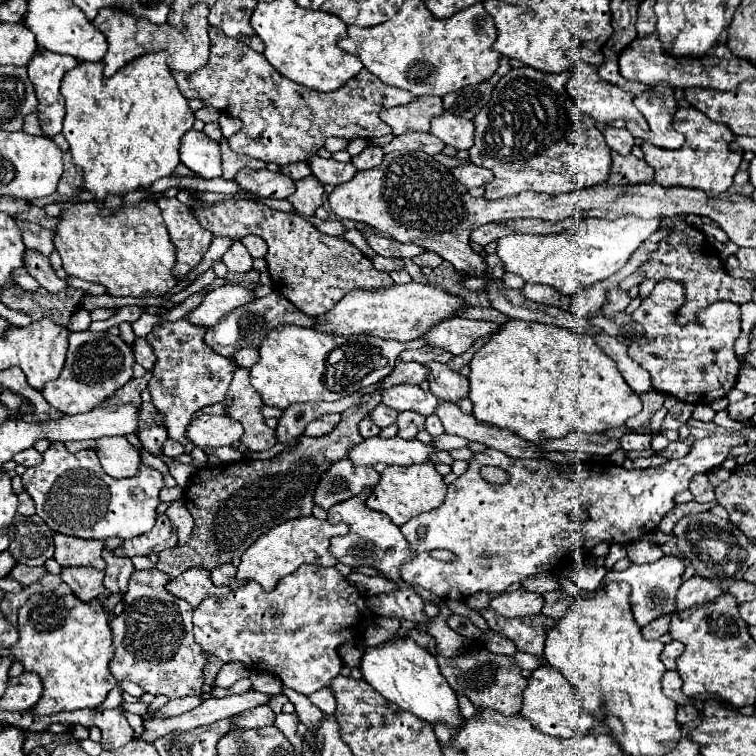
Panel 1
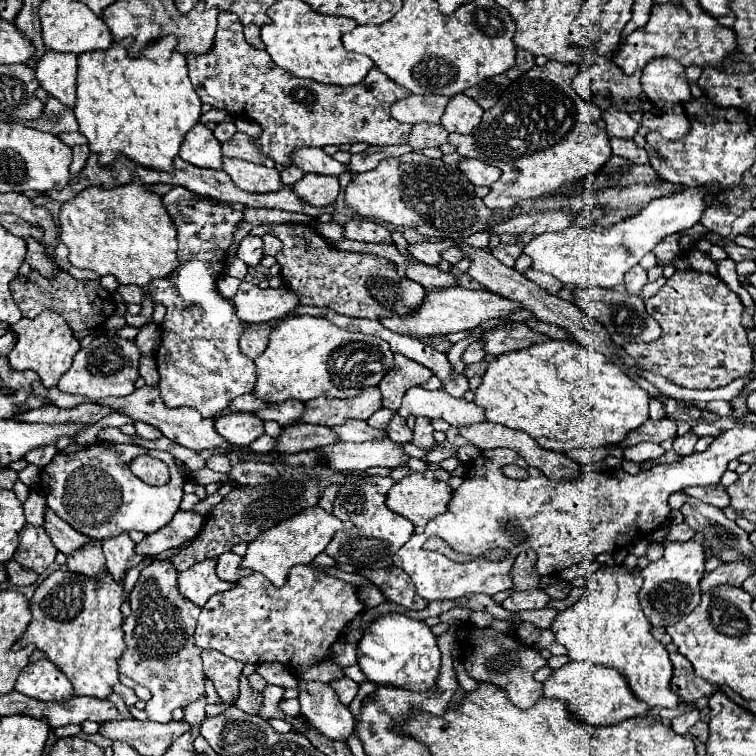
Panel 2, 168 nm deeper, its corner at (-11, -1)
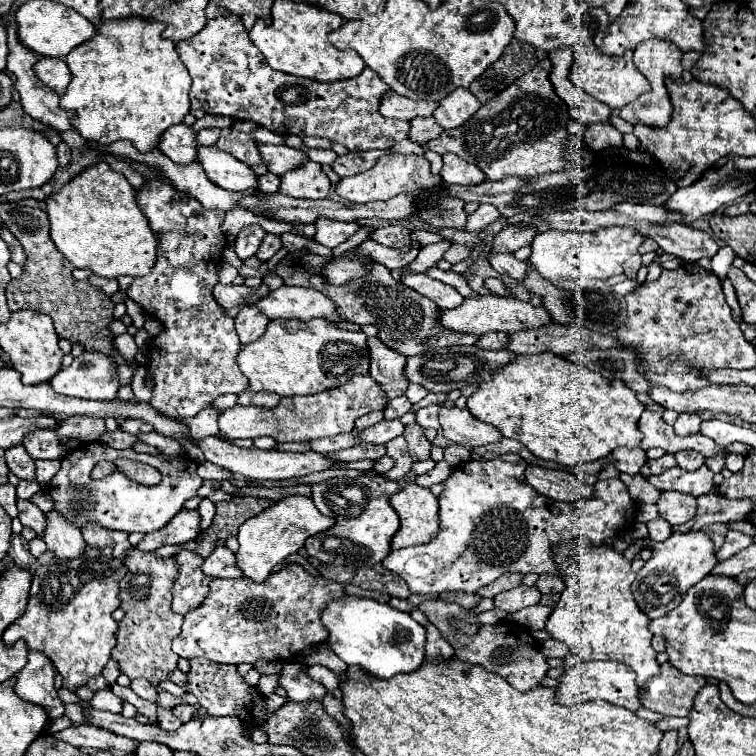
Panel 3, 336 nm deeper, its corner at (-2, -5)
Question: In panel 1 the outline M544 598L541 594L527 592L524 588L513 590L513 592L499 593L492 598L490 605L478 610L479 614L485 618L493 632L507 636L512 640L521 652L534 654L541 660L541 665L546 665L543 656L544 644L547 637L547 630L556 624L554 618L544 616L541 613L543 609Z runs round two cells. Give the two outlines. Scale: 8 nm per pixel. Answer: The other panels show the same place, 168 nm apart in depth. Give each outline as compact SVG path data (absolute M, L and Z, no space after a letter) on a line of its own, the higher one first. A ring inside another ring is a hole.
M523 587L513 592L503 591L490 601L491 608L500 616L507 618L539 614L543 604L544 598L541 594L527 592Z
M491 605L478 610L485 618L493 632L507 636L521 652L534 654L546 665L543 656L547 630L556 624L554 618L544 616L542 613L522 616L522 618L507 618L500 616L491 608Z

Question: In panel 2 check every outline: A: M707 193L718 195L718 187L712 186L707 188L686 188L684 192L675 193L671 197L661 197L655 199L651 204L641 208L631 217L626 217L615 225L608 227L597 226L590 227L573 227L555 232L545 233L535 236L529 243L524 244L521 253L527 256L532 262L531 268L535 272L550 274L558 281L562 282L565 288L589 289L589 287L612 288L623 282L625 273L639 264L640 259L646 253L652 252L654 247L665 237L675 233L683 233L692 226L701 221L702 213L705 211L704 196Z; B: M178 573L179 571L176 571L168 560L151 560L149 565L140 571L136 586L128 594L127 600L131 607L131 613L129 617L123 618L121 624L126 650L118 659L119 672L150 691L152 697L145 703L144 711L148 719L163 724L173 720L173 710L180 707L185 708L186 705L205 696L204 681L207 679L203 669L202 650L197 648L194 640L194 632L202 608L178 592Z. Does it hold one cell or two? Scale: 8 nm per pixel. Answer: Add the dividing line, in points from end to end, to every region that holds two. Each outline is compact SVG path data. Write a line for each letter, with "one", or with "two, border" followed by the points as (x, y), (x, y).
A: one
B: one

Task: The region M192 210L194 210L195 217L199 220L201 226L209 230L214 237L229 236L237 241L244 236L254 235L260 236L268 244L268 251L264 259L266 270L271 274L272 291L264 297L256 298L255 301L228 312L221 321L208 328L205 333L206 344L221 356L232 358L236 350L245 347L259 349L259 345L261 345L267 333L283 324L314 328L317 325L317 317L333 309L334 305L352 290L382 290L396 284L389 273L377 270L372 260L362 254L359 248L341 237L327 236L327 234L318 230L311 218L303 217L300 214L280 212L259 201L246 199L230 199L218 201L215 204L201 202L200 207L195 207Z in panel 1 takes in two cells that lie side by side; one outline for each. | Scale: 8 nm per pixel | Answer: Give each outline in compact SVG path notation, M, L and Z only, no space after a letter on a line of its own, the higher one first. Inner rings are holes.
M226 200L215 204L201 202L200 207L195 207L195 217L203 228L209 230L214 237L229 236L234 241L244 236L260 236L268 244L268 251L264 259L266 270L271 274L272 291L281 293L281 296L289 300L298 310L311 317L319 317L334 308L345 295L352 290L382 290L392 287L395 282L387 272L377 270L370 258L362 254L359 248L341 237L327 236L312 223L311 218L300 214L292 214L274 210L265 204L254 200Z
M271 291L264 297L256 298L255 301L228 312L221 321L208 328L204 339L206 344L217 354L232 358L234 352L241 348L253 347L259 349L259 345L261 345L267 333L283 324L314 328L317 325L317 317L308 316L281 296L281 293Z

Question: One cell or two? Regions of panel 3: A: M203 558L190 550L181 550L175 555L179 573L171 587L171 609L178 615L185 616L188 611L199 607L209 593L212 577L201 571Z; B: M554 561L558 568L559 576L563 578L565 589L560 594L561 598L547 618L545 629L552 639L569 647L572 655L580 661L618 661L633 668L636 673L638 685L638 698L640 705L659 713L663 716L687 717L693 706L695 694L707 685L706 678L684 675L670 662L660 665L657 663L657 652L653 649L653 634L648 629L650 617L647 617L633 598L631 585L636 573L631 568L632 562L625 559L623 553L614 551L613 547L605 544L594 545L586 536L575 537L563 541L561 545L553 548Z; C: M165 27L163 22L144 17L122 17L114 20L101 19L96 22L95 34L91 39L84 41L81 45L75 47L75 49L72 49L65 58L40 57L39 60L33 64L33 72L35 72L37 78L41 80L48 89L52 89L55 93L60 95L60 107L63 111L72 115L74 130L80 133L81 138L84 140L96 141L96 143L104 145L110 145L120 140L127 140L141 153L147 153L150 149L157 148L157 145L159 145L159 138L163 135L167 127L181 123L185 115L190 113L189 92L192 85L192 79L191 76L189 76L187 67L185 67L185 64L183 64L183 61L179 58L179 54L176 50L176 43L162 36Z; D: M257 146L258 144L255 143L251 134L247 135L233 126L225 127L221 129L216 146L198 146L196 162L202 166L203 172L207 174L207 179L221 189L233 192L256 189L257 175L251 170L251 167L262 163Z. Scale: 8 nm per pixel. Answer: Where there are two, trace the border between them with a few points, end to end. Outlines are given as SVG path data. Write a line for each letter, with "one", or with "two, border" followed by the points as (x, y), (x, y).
A: one
B: two, border (660, 665), (658, 673), (651, 676), (638, 688)
C: two, border (64, 58), (71, 77), (60, 96)
D: two, border (216, 146), (229, 152), (250, 168)

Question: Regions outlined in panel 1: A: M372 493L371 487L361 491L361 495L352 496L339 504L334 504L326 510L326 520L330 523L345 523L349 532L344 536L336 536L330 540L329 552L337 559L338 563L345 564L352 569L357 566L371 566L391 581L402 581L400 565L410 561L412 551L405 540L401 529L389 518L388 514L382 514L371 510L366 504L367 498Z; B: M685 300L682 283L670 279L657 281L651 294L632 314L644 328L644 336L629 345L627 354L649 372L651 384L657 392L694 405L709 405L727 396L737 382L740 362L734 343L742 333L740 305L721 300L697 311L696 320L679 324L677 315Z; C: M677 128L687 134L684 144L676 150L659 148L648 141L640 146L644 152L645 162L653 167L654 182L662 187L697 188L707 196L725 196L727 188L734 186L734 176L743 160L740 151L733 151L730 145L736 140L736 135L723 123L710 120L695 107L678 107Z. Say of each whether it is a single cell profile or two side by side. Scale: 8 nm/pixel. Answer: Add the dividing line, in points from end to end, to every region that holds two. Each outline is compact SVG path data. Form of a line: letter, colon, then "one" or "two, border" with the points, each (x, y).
A: one
B: one
C: one

